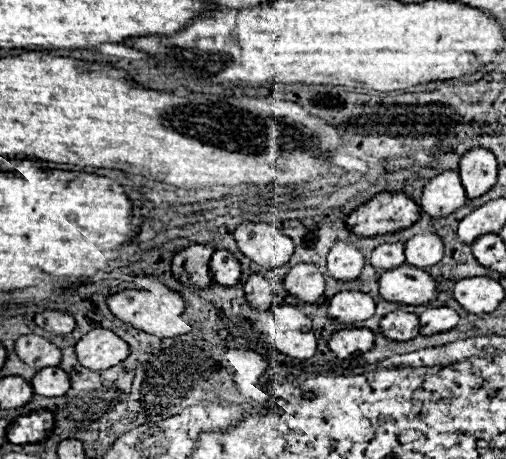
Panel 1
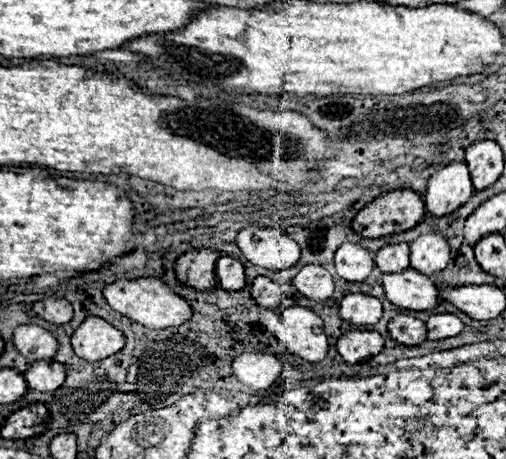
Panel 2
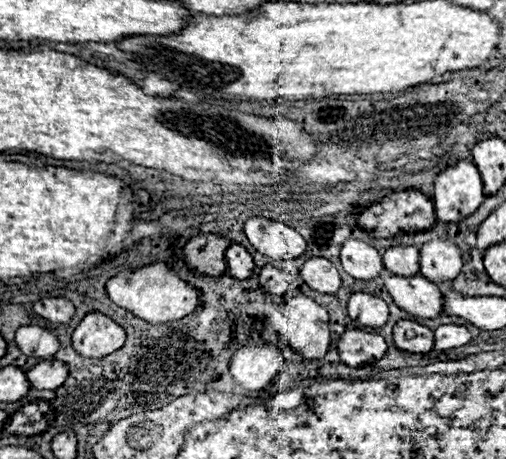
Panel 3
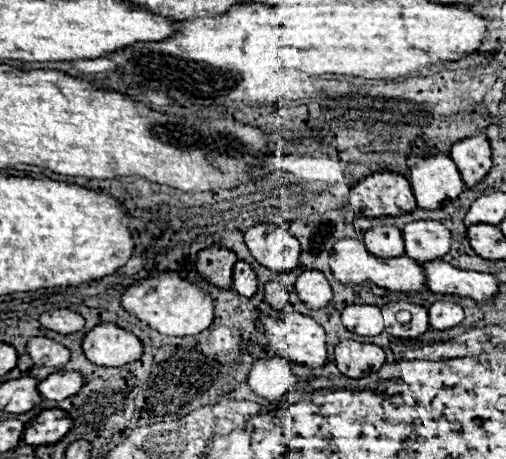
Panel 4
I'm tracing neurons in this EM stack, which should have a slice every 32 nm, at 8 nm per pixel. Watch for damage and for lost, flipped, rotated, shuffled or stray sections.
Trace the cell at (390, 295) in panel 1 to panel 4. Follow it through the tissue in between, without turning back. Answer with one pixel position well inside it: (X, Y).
(402, 274)

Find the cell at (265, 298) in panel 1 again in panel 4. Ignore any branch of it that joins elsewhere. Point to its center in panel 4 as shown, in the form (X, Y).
(275, 295)

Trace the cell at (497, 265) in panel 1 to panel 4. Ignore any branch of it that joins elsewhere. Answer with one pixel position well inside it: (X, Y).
(487, 240)

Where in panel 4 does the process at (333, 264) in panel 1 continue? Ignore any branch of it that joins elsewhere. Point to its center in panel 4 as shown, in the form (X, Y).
(352, 262)

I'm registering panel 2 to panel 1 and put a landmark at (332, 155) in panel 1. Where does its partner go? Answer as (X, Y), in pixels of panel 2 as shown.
(334, 165)

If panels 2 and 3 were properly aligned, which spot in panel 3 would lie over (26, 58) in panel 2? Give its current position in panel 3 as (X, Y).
(22, 42)

